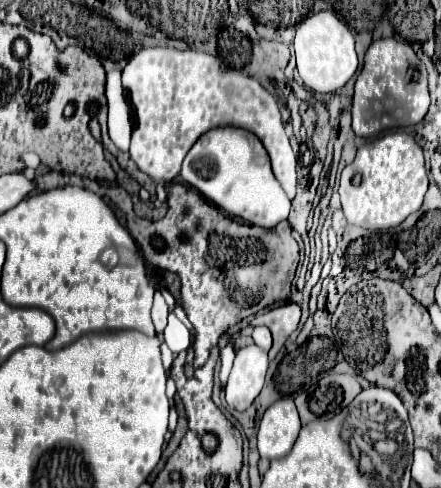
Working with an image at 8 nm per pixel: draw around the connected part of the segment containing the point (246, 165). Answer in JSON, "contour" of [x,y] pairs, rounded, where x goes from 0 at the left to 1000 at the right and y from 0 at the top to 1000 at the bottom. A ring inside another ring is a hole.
{"contour":[[[488,260],[483,268],[460,273],[415,326],[406,363],[501,432],[524,445],[546,445],[569,461],[624,465],[624,457],[655,441],[660,412],[615,350],[610,318],[596,293],[560,264]]]}

